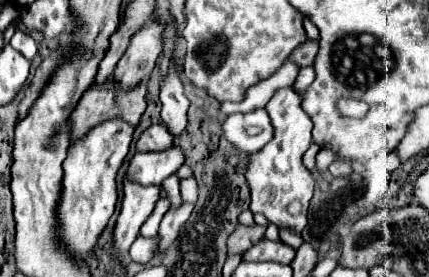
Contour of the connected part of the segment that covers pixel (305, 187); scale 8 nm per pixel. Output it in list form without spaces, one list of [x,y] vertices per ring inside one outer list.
[[[293,85],[275,91],[275,95],[265,107],[275,127],[275,137],[265,149],[261,149],[249,159],[247,167],[247,181],[251,189],[251,211],[263,213],[267,221],[277,225],[277,229],[291,229],[295,233],[301,233],[303,227],[307,225],[309,199],[313,197],[311,173],[301,163],[301,155],[311,145],[313,123],[301,103],[303,95]]]

